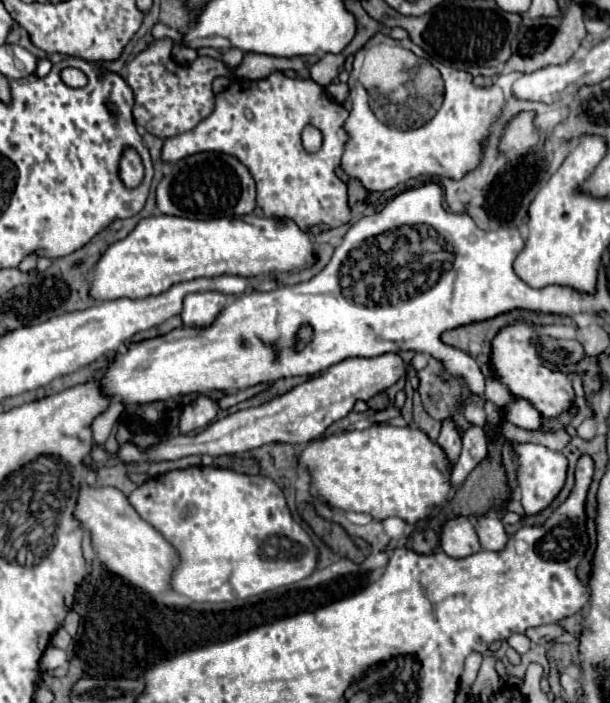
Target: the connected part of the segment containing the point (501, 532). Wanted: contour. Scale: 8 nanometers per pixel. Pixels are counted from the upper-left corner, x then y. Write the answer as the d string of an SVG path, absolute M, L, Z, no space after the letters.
M479 517L477 523L475 523L475 529L477 529L477 535L479 535L479 541L481 541L481 547L485 551L501 551L505 549L507 545L507 533L505 533L505 527L499 519L495 517Z

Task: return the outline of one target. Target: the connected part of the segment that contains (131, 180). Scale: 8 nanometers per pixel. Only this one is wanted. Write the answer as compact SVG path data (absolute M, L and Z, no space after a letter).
M125 149L119 161L119 177L125 187L137 187L143 179L143 163L135 149Z

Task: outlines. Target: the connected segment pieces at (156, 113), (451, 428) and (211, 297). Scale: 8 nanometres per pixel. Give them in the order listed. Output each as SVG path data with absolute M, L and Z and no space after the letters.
M155 39L127 65L127 83L135 95L133 117L157 137L173 137L193 129L209 111L209 87L217 77L235 77L235 69L213 57L197 57L189 65L177 65L171 57L171 39Z
M453 417L443 419L443 425L441 425L441 433L439 433L437 443L443 447L447 459L451 463L455 463L457 457L459 457L459 453L461 453L461 433L459 433L459 425L455 423Z
M191 293L185 297L181 319L187 327L205 329L213 325L227 303L229 297L223 297L223 293Z

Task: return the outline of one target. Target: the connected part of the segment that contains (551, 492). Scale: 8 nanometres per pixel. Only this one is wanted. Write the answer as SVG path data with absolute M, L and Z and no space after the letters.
M517 445L515 453L519 455L519 489L521 489L521 505L525 509L525 515L537 515L539 511L547 509L555 497L561 493L567 477L567 459L563 453L551 451L545 445Z

